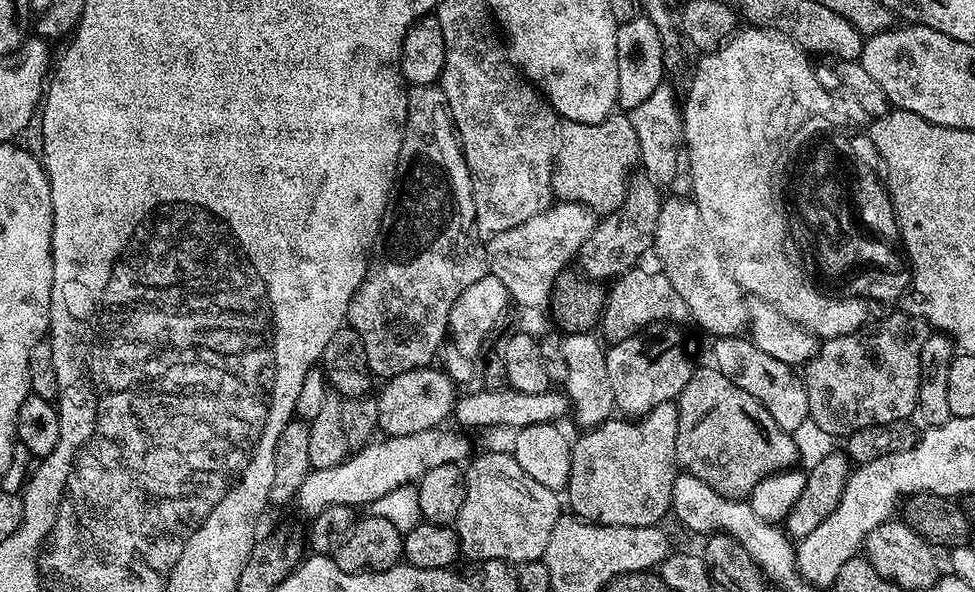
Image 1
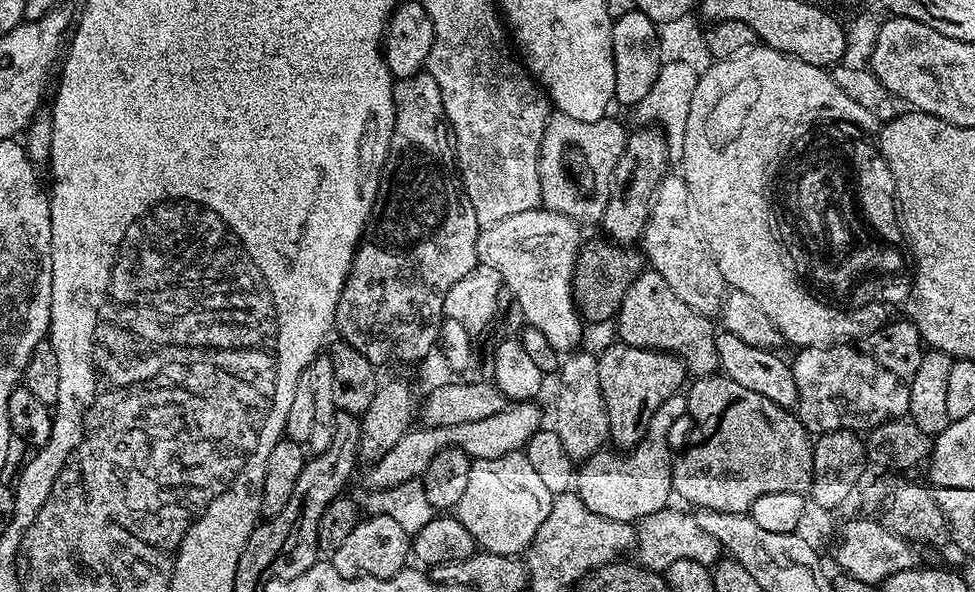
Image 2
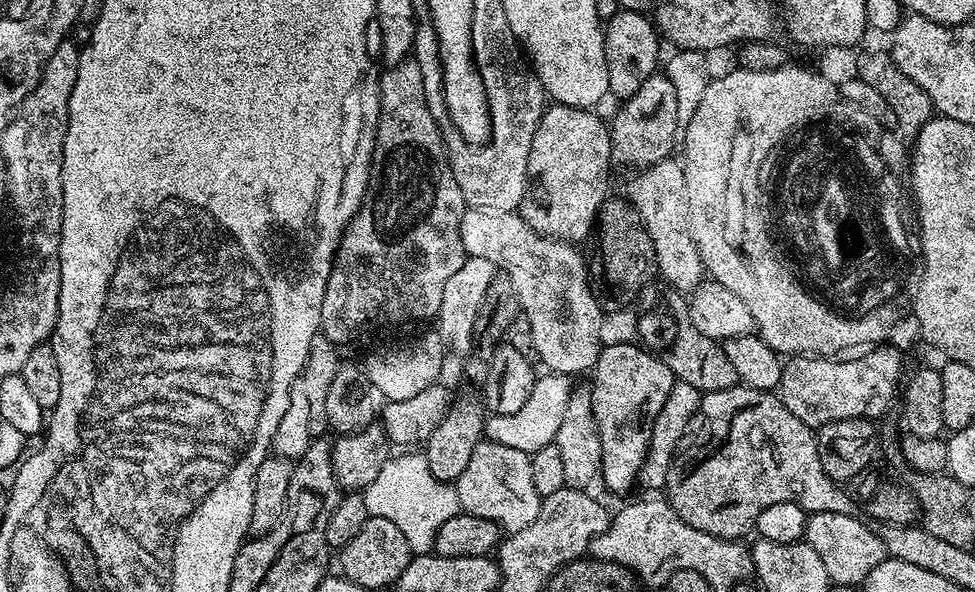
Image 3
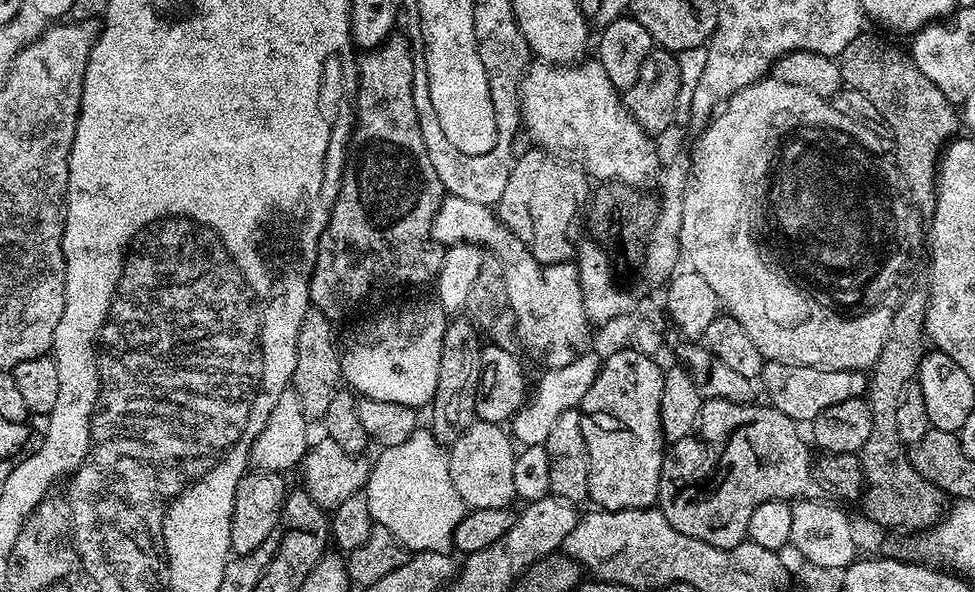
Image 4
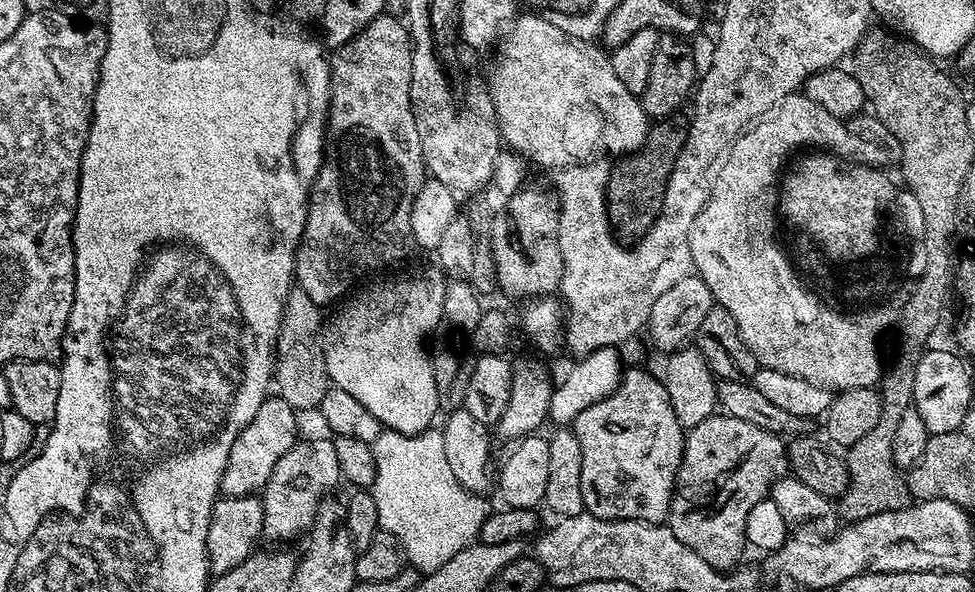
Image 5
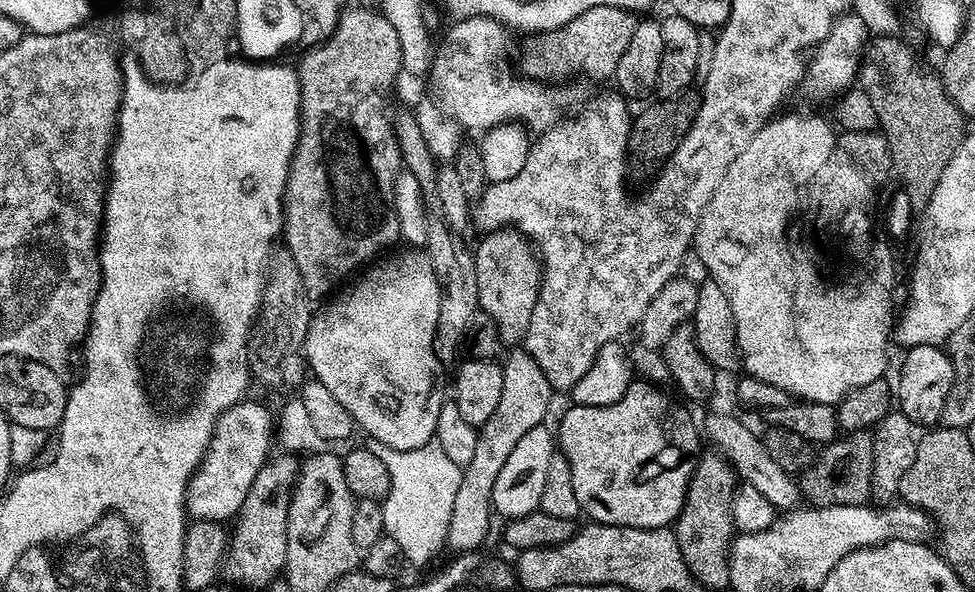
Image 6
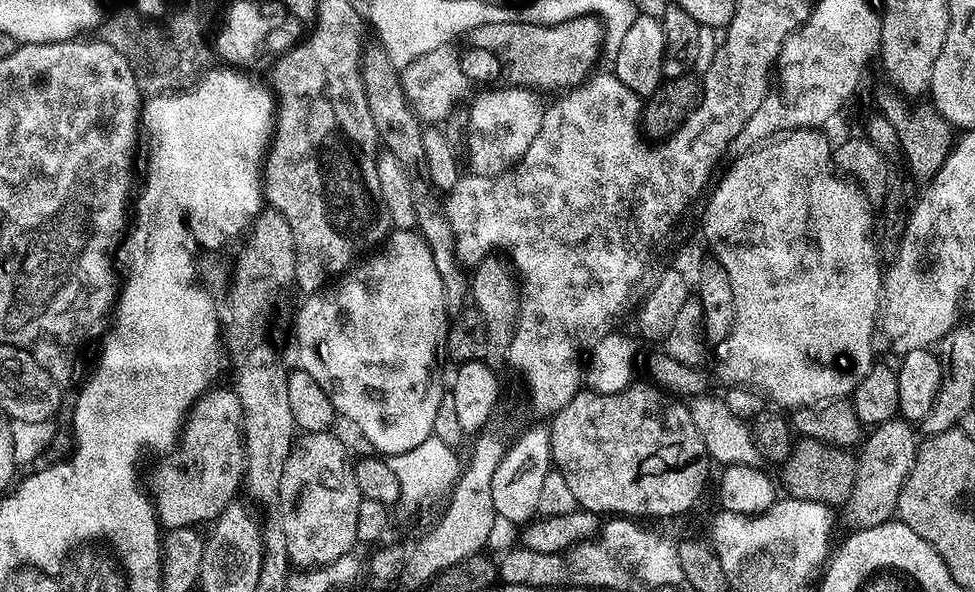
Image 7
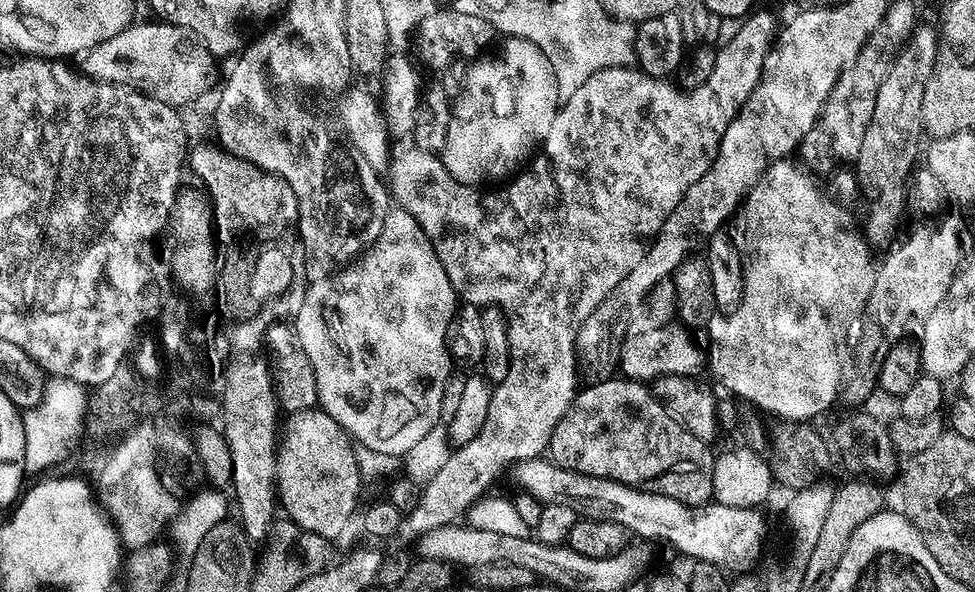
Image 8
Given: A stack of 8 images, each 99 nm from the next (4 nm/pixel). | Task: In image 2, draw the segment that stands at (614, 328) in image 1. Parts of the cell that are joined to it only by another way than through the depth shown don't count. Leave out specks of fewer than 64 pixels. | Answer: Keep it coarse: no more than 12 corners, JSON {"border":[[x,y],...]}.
{"border":[[651,270],[614,317],[619,343],[720,372],[718,328]]}

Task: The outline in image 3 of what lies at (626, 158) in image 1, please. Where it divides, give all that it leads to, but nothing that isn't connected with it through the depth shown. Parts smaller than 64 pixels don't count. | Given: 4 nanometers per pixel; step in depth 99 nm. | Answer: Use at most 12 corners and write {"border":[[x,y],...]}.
{"border":[[549,103],[518,209],[535,232],[593,235],[612,133]]}

